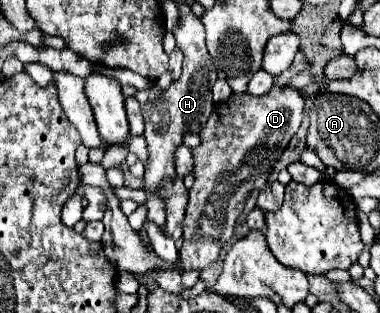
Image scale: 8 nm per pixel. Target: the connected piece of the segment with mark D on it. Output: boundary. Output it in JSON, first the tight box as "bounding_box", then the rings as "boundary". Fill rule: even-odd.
{"bounding_box":[179,86,305,270],"boundary":[[[277,86],[271,88],[271,92],[261,98],[243,94],[243,96],[231,96],[223,104],[215,104],[215,112],[211,112],[207,124],[203,126],[203,132],[199,134],[201,144],[193,148],[195,184],[189,190],[189,204],[183,220],[183,246],[179,250],[181,264],[185,266],[185,270],[203,270],[217,260],[221,246],[233,236],[235,222],[243,212],[249,192],[263,188],[267,184],[267,178],[277,158],[283,154],[289,140],[301,126],[303,106],[305,106],[305,98],[299,90],[277,88]]]}

